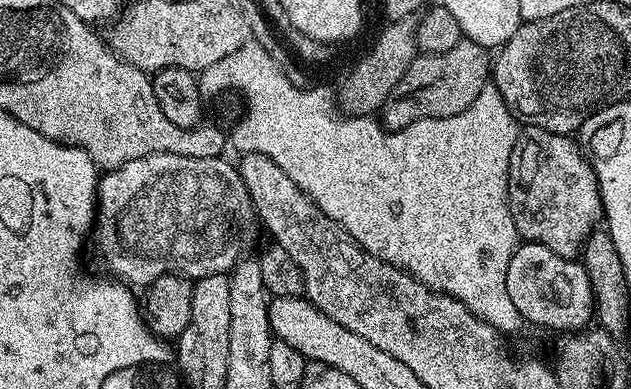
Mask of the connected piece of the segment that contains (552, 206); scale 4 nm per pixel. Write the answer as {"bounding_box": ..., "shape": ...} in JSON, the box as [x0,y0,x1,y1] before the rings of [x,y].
{"bounding_box":[508,126,604,258],"shape":[[[537,126],[521,129],[510,156],[508,173],[508,203],[514,216],[517,235],[523,241],[537,242],[563,258],[576,258],[584,249],[584,241],[601,225],[604,205],[600,199],[600,185],[592,164],[579,141],[566,134],[555,134]]]}

